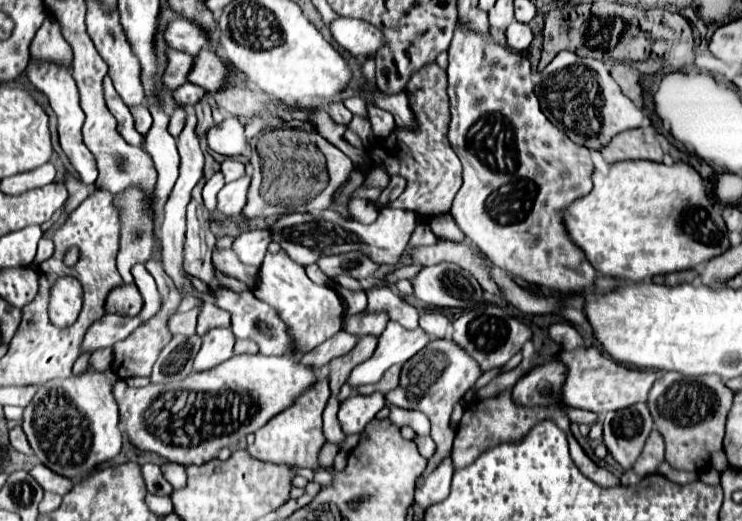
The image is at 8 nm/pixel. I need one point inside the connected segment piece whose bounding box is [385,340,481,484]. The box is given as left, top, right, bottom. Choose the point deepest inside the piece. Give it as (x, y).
(432, 381)

